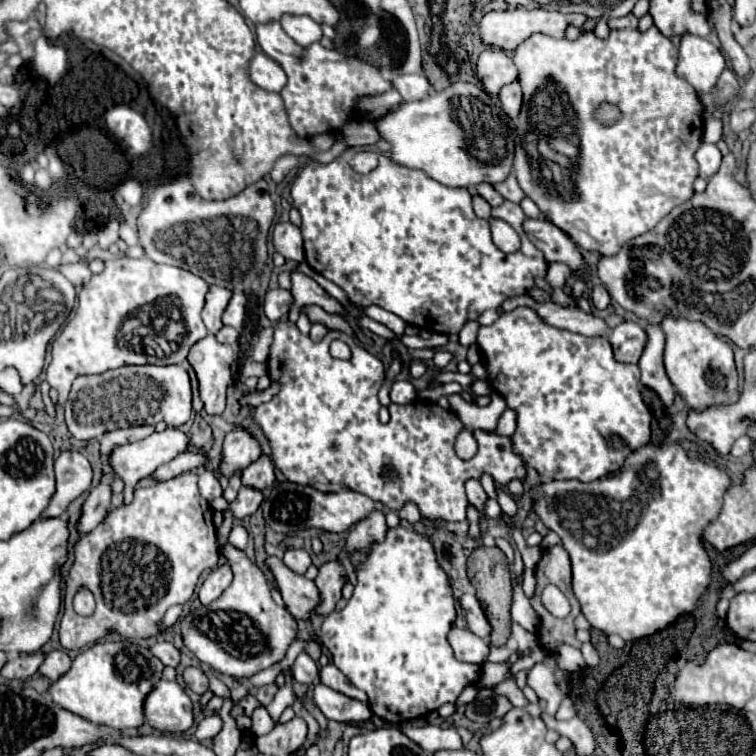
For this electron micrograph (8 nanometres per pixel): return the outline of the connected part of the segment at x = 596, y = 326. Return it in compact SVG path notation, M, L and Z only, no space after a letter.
M534 302L534 308L552 326L566 328L570 332L578 332L584 336L606 336L608 324L600 316L584 312L578 306L560 306L554 302L546 302L546 304Z

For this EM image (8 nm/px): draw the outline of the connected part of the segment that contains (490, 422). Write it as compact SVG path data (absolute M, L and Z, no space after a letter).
M492 392L490 394L490 404L480 408L478 404L468 404L462 400L460 394L450 394L448 396L450 408L458 414L458 418L464 422L464 426L468 428L478 428L484 432L492 432L498 424L498 418L502 416L502 412L506 410L506 402L500 394Z

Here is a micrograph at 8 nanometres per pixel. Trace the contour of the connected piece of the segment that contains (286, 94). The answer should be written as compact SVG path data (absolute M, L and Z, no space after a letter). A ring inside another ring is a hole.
M276 20L256 24L256 42L266 56L270 56L282 66L288 76L288 82L280 90L280 96L286 104L292 130L302 138L336 132L354 114L358 98L368 94L382 94L392 88L390 80L386 80L368 62L360 62L358 58L344 56L336 50L328 50L318 42L308 48L298 46ZM298 50L306 50L306 62L298 62Z

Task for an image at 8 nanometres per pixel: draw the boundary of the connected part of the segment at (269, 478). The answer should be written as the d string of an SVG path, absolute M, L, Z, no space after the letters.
M260 456L256 462L252 462L244 472L242 472L242 486L256 488L256 490L266 490L274 486L274 464L270 462L268 456Z

